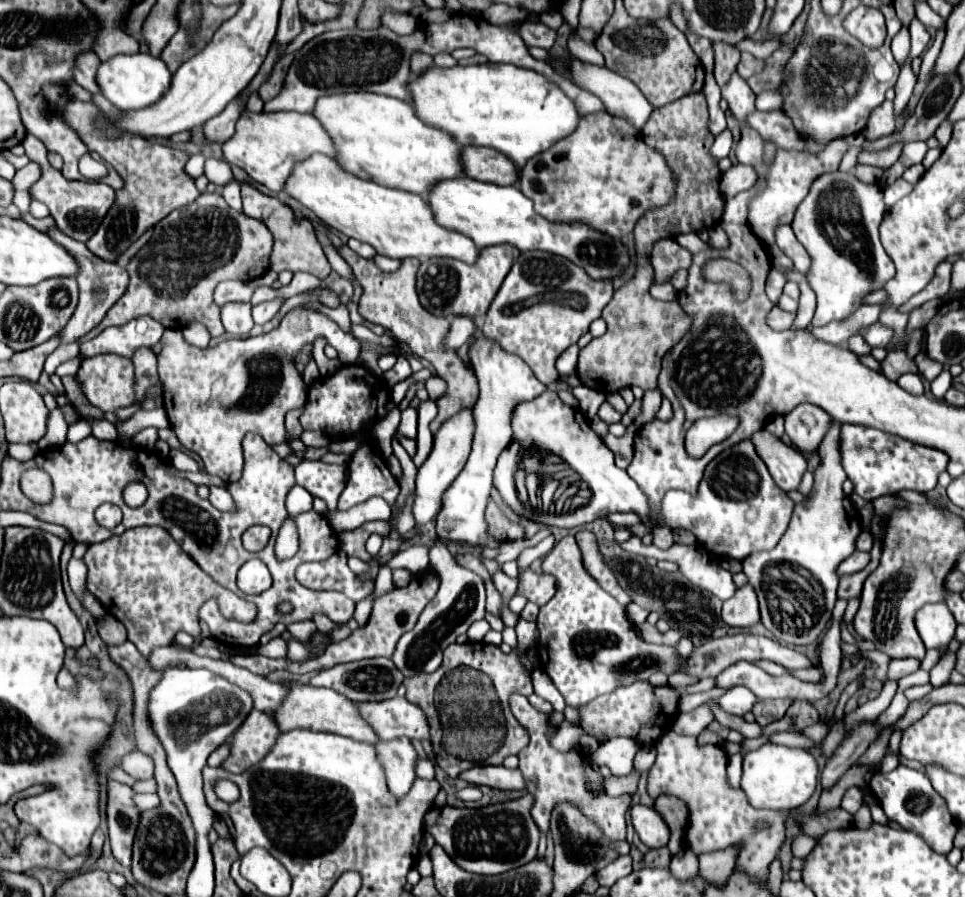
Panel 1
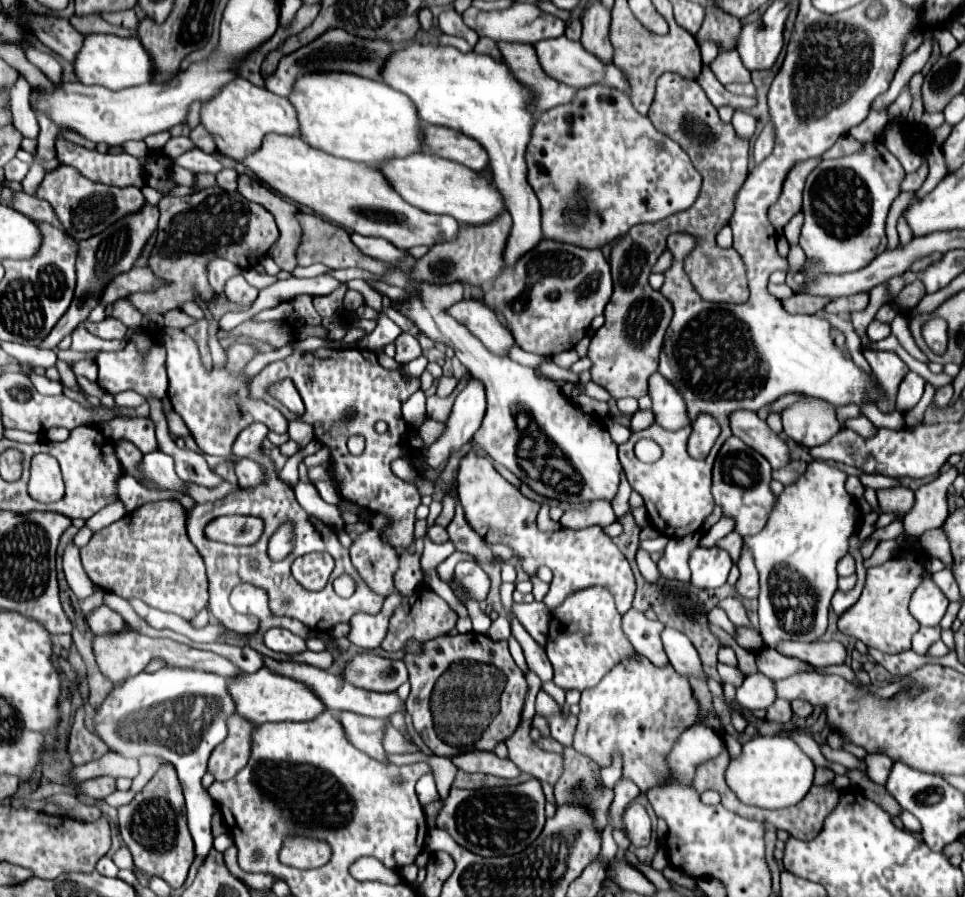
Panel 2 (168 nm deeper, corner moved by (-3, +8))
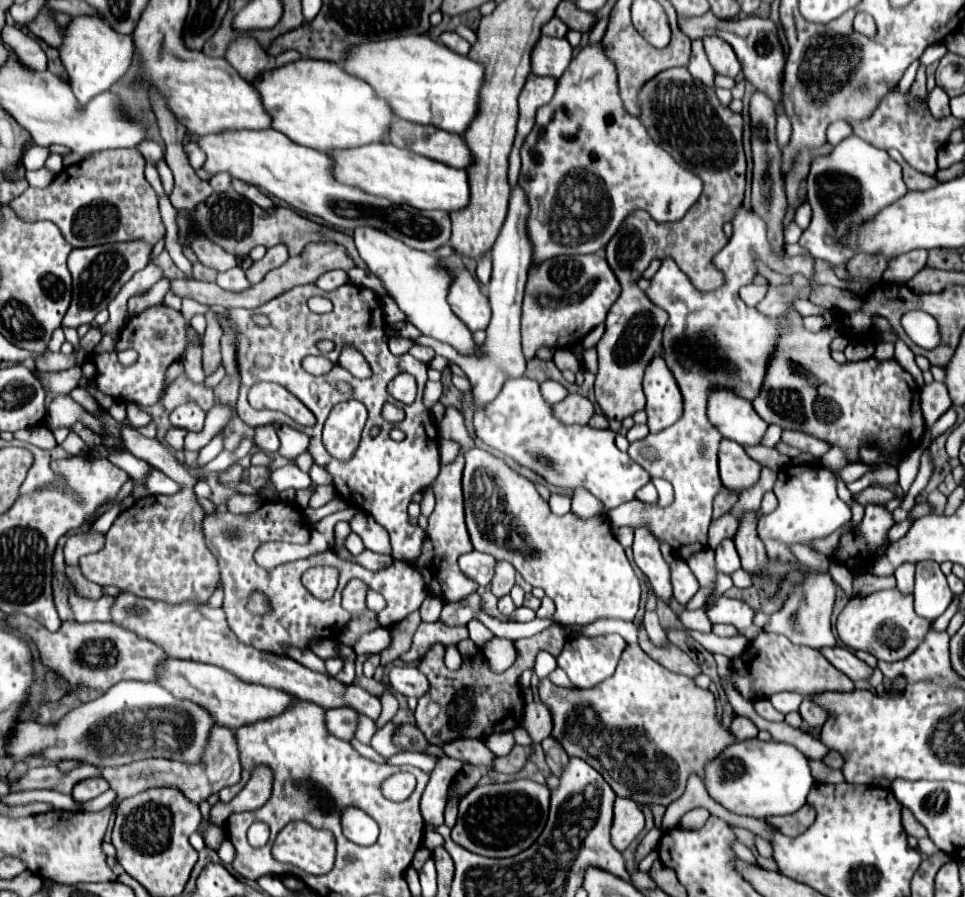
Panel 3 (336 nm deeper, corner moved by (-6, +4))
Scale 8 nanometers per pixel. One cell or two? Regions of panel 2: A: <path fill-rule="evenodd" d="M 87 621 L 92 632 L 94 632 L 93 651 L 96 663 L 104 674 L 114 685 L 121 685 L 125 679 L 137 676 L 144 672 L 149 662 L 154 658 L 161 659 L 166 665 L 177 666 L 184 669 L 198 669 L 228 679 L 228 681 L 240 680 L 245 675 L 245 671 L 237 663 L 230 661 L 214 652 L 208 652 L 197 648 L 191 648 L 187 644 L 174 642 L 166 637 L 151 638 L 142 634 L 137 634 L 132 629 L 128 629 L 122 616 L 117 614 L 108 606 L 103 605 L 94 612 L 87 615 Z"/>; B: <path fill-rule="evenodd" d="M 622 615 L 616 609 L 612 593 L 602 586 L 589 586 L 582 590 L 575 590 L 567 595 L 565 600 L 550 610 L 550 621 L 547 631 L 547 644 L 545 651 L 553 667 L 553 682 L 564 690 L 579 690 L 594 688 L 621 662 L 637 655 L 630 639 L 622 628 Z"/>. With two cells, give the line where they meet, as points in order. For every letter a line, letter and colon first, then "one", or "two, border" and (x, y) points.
A: two, border (127, 629), (120, 633), (95, 636)
B: one

